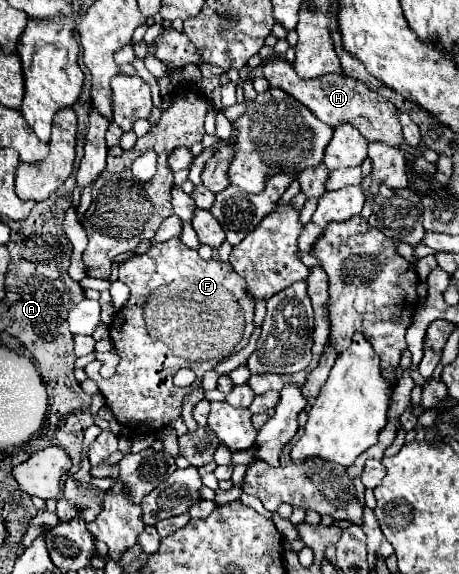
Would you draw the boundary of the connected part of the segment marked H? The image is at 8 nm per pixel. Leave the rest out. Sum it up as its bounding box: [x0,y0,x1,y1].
[262,56,402,146]

